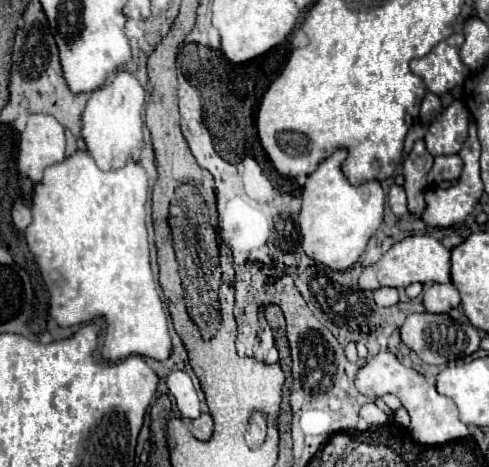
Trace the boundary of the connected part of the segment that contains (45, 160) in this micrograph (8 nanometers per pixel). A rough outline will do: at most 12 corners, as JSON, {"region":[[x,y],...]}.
{"region":[[31,115],[21,133],[19,171],[41,183],[65,159],[65,129]]}

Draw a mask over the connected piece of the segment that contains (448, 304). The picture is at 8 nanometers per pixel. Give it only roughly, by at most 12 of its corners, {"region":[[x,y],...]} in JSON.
{"region":[[433,283],[423,293],[429,313],[447,313],[459,305],[451,283]]}

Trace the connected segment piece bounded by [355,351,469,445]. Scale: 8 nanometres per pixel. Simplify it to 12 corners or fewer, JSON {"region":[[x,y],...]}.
{"region":[[393,353],[361,367],[367,397],[397,395],[423,445],[469,435],[449,397]]}

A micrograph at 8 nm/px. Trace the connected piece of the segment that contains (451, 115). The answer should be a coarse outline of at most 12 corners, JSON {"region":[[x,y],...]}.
{"region":[[453,101],[429,125],[433,157],[459,153],[469,109]]}

